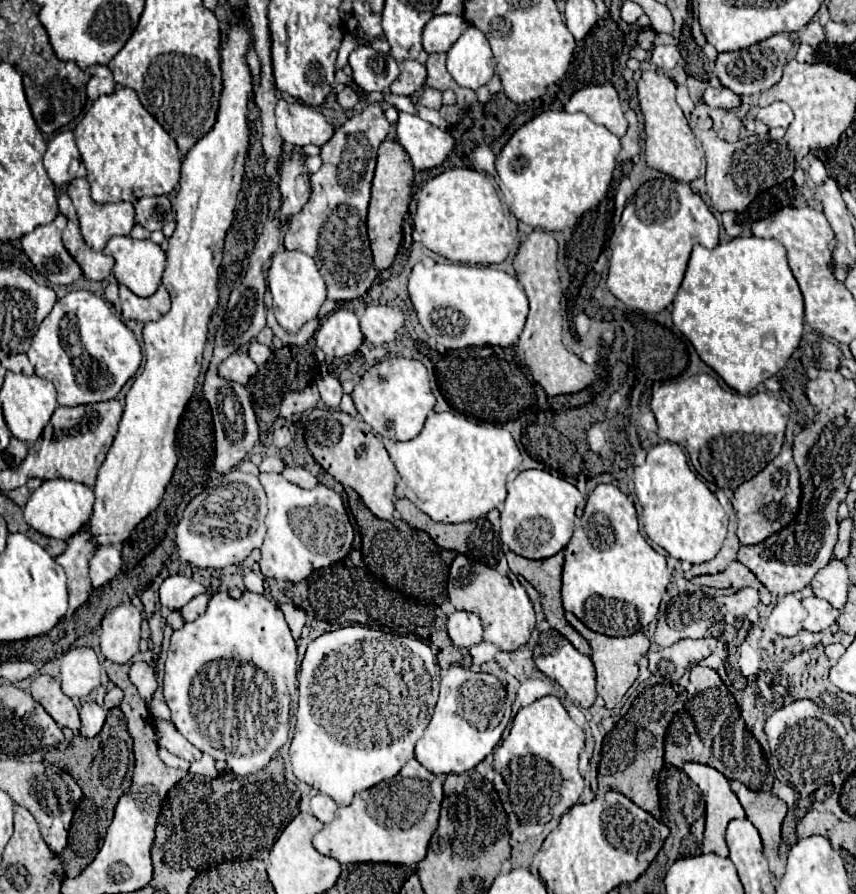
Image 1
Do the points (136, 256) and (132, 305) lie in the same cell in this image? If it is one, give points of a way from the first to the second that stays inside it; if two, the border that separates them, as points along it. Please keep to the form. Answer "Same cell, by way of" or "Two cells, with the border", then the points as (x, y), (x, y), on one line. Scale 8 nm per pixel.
Two cells, with the border (118, 285), (123, 284), (133, 294), (142, 297), (152, 296), (157, 292), (159, 286), (162, 285)

